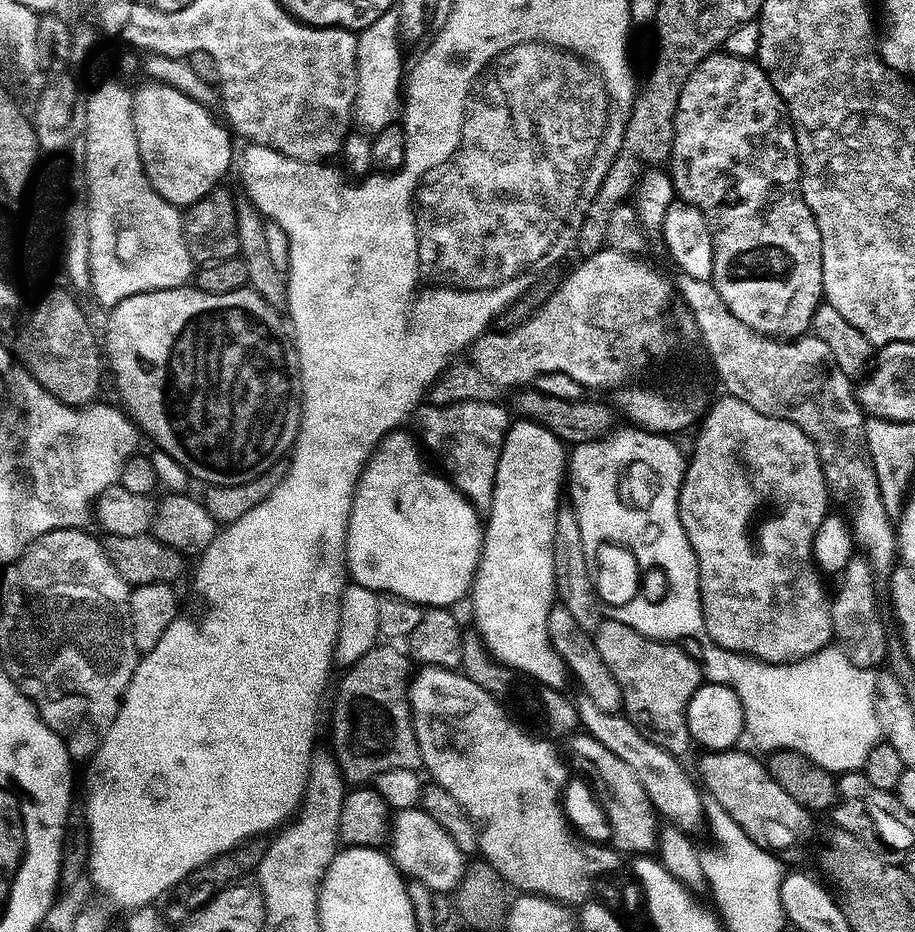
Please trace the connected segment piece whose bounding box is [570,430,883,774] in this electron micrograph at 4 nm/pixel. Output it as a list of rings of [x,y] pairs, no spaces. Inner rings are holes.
[[[630,430],[632,432],[620,432],[603,439],[598,442],[590,442],[589,444],[577,444],[574,448],[574,456],[580,459],[580,465],[575,465],[574,471],[570,476],[570,496],[572,492],[571,503],[574,505],[578,526],[581,527],[582,542],[585,546],[585,558],[591,564],[600,562],[600,552],[604,548],[620,548],[626,546],[626,554],[630,554],[630,558],[636,564],[636,592],[634,596],[610,609],[611,619],[622,622],[626,626],[630,626],[634,630],[638,630],[644,636],[650,637],[651,640],[663,640],[665,642],[688,642],[684,640],[692,640],[691,647],[693,649],[700,648],[698,651],[698,659],[704,669],[705,681],[709,684],[725,684],[728,688],[732,688],[737,694],[744,707],[745,731],[754,740],[755,744],[766,754],[773,754],[777,751],[798,752],[809,758],[812,762],[826,769],[833,774],[847,774],[850,772],[860,772],[866,762],[869,760],[870,754],[881,743],[883,732],[878,722],[877,704],[876,704],[876,682],[878,679],[875,671],[859,668],[844,649],[839,646],[829,646],[823,648],[818,654],[814,654],[805,660],[799,660],[797,664],[763,664],[761,660],[754,660],[751,656],[740,656],[737,652],[726,650],[722,646],[718,646],[710,638],[708,627],[704,621],[704,607],[702,606],[702,594],[700,593],[700,567],[698,566],[698,558],[694,554],[694,550],[688,541],[686,530],[680,521],[680,487],[684,485],[684,473],[686,471],[686,456],[680,453],[680,448],[675,444],[675,439],[669,438],[667,435],[656,435],[654,433]]]

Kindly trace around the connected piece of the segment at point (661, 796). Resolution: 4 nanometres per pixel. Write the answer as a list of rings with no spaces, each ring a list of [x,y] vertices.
[[[581,695],[579,699],[576,702],[576,709],[583,731],[634,770],[657,813],[663,819],[665,817],[665,821],[679,827],[687,834],[694,834],[700,826],[702,828],[706,822],[706,802],[699,785],[694,784],[687,770],[682,766],[683,761],[662,750],[656,743],[650,742],[626,716],[603,713],[586,695]]]

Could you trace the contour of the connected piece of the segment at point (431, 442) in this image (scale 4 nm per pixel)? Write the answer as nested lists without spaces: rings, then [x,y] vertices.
[[[458,403],[449,407],[436,407],[427,405],[421,407],[416,415],[418,422],[417,435],[423,445],[432,453],[440,456],[444,463],[443,471],[446,473],[452,485],[471,502],[477,510],[491,509],[494,502],[494,486],[498,478],[498,462],[502,458],[505,438],[512,425],[511,413],[502,408],[499,403]]]

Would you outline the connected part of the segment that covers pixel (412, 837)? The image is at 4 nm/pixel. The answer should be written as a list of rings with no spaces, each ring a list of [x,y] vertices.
[[[422,808],[401,810],[395,815],[390,854],[401,875],[411,881],[420,880],[433,894],[455,893],[464,877],[466,857],[462,850],[458,850],[454,838],[450,838],[450,834],[446,834],[446,830],[442,830],[442,826],[438,826]]]

